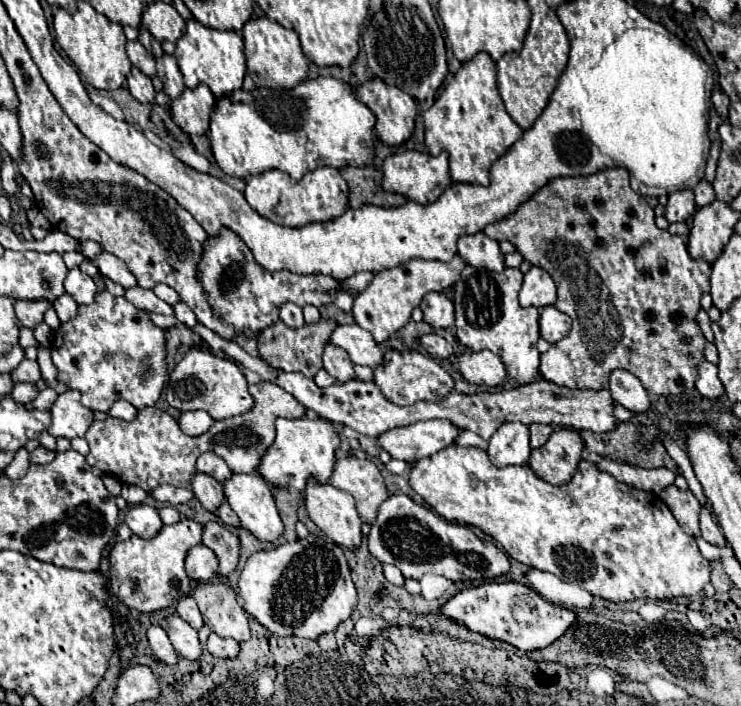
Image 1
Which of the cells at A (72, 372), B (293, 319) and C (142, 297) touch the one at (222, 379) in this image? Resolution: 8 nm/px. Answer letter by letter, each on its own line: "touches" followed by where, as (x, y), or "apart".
A: touches (165, 381)
B: apart
C: apart

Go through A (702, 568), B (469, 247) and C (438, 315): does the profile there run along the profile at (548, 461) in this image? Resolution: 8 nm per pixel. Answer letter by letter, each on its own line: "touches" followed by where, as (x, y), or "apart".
A: touches (551, 482)
B: apart
C: apart

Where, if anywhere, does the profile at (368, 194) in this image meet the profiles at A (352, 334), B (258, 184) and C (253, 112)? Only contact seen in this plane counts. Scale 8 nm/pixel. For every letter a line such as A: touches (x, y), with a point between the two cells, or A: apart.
A: apart
B: touches (347, 187)
C: touches (355, 166)

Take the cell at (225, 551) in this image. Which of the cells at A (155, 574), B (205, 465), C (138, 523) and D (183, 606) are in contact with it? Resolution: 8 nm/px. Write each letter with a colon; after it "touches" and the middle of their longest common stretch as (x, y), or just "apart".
A: touches (202, 533)
B: apart
C: apart
D: apart

